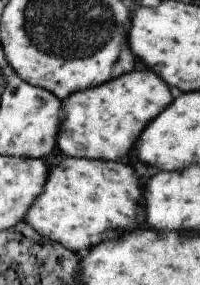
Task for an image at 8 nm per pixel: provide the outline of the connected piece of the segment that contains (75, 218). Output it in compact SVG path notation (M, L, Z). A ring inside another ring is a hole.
M63 156L61 163L50 166L43 191L28 209L24 221L42 236L59 242L64 248L70 248L77 254L82 254L89 251L90 248L94 248L98 242L108 240L106 236L108 236L110 228L114 228L114 230L142 228L142 224L146 222L146 216L142 214L142 184L140 184L134 168L128 164Z

